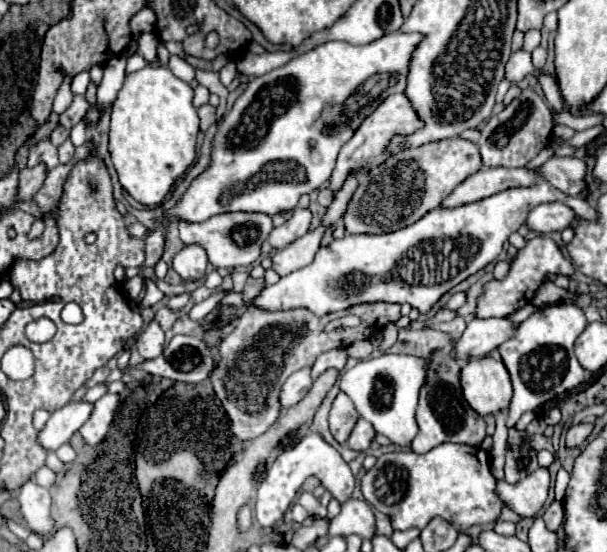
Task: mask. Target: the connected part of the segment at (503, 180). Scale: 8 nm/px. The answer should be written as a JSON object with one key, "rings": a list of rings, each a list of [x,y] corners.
{"rings":[[[516,167],[516,169],[480,169],[478,173],[470,175],[464,183],[460,183],[444,201],[442,207],[458,207],[466,205],[494,193],[512,189],[512,187],[530,187],[538,181],[538,171],[530,167]]]}

